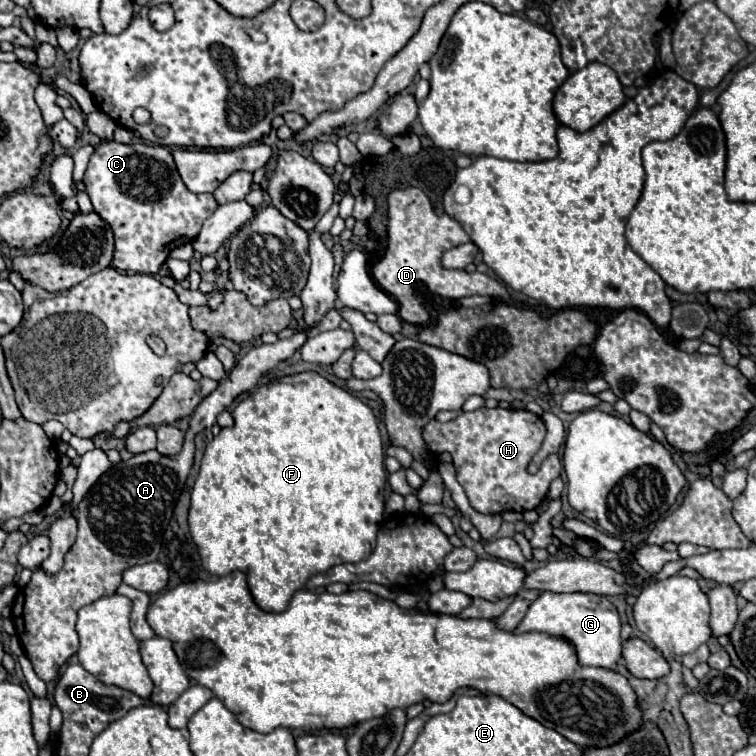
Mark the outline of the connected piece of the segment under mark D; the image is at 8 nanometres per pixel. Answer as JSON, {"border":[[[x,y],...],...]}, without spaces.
{"border":[[[421,188],[395,190],[389,194],[387,202],[387,248],[385,256],[373,266],[371,274],[375,282],[399,302],[397,314],[401,320],[419,326],[429,325],[431,319],[425,301],[433,296],[441,296],[447,300],[457,300],[473,294],[501,300],[509,298],[505,286],[487,274],[467,274],[465,270],[445,270],[441,266],[441,254],[451,246],[469,242],[469,236],[461,228],[461,224],[449,218],[447,214],[437,216]]]}

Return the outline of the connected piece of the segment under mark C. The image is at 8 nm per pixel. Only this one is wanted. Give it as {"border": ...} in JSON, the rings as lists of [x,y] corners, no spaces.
{"border":[[[101,142],[91,154],[89,166],[83,176],[85,192],[93,202],[93,212],[101,216],[101,220],[115,234],[115,252],[113,266],[123,272],[141,272],[141,274],[157,274],[161,264],[167,260],[169,252],[181,244],[191,242],[201,224],[215,212],[217,202],[213,194],[193,194],[183,184],[173,156],[165,146],[147,146],[147,158],[139,154],[131,144],[121,142]]]}

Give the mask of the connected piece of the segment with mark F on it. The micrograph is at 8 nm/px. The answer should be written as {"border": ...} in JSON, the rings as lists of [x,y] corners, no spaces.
{"border":[[[301,372],[293,376],[283,376],[279,380],[273,380],[265,386],[259,386],[253,394],[241,400],[233,410],[233,428],[221,428],[221,432],[209,442],[205,448],[201,470],[195,480],[195,486],[191,490],[191,506],[189,506],[189,530],[191,538],[199,550],[201,564],[207,572],[215,576],[225,576],[231,570],[241,570],[247,574],[247,586],[251,590],[251,596],[259,608],[265,612],[283,612],[291,600],[291,596],[305,586],[305,582],[319,574],[329,570],[335,564],[343,562],[361,562],[375,550],[375,536],[379,530],[379,520],[383,520],[383,506],[385,506],[385,482],[387,482],[387,470],[385,470],[385,450],[381,442],[381,432],[377,426],[377,418],[369,406],[365,406],[359,398],[351,396],[347,390],[333,386],[317,372]]]}

